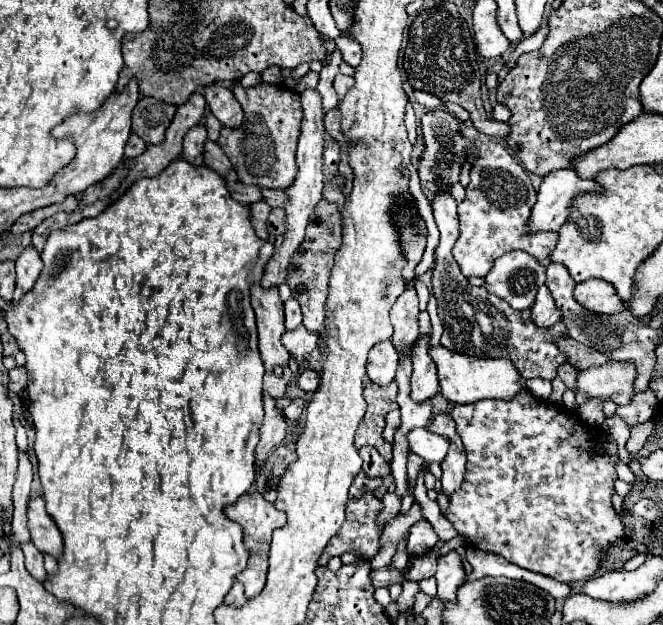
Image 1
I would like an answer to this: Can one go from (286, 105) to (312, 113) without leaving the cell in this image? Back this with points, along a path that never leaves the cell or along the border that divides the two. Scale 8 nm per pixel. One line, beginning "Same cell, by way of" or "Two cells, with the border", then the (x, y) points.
Two cells, with the border (286, 189), (289, 189), (289, 186), (292, 186), (293, 182), (296, 182), (298, 172), (296, 153), (302, 122), (302, 104), (300, 101), (300, 94)

